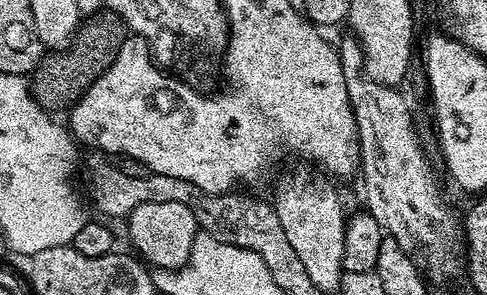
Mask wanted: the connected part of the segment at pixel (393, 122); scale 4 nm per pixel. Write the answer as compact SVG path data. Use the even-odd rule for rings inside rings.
M352 33L346 34L344 40L338 43L342 77L346 77L346 93L350 97L352 112L356 117L356 130L360 132L360 164L364 175L364 195L368 198L367 214L373 215L378 221L387 238L398 241L402 249L429 276L444 279L447 275L461 274L462 259L466 244L461 220L456 219L454 212L448 208L440 187L436 184L436 175L420 148L420 139L416 136L416 123L412 120L412 111L404 100L403 90L379 84L367 75L364 51L360 40Z

